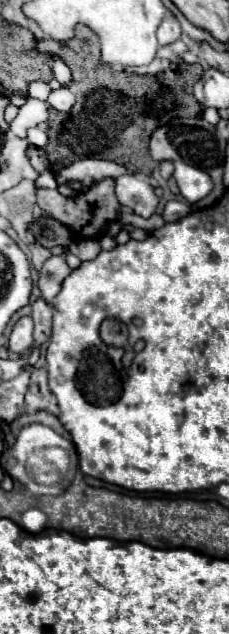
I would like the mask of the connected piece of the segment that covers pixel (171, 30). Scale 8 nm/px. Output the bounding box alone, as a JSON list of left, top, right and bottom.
[157,16,181,46]

